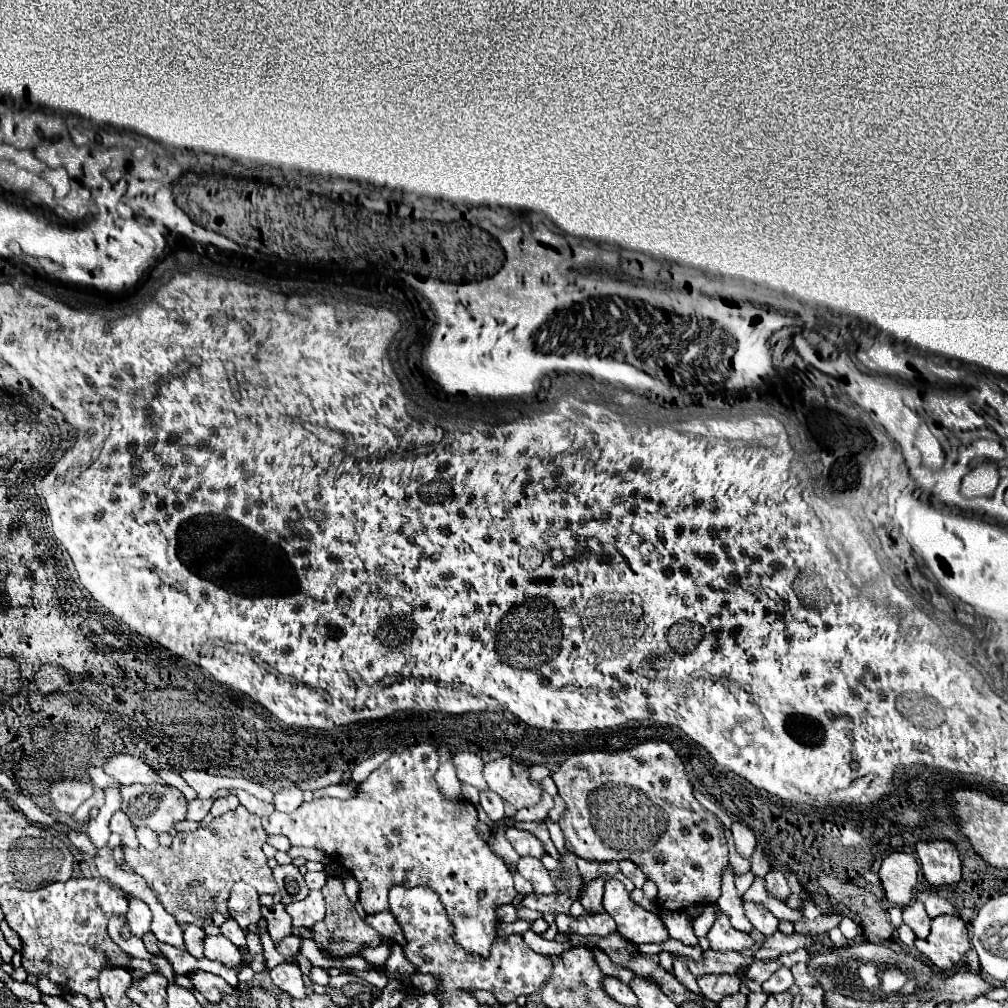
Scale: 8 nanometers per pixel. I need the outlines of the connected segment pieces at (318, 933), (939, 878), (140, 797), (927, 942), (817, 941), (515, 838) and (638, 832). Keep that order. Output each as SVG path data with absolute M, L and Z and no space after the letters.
M330 877L326 881L326 885L322 887L322 895L324 895L324 901L328 905L326 917L324 917L324 921L320 921L320 923L316 923L312 927L314 941L322 949L326 949L328 953L332 953L336 957L342 957L342 955L354 955L354 953L358 953L358 949L362 945L366 945L366 943L368 945L380 945L380 935L370 925L366 925L360 919L360 915L356 913L354 905L350 903L350 899L348 899L348 895L344 891L344 883L342 883L340 877Z
M922 841L916 843L916 855L920 859L926 881L934 887L958 883L962 877L962 863L956 845L950 841Z
M134 783L134 785L128 785L128 787L122 787L122 799L124 799L122 811L130 817L132 825L150 827L156 833L170 831L174 827L174 823L184 821L186 813L188 813L188 801L186 801L184 793L178 791L176 787L170 787L170 785L160 785L160 783L140 785L140 783Z
M940 915L932 919L930 935L916 939L914 945L938 969L952 969L970 951L970 937L958 915Z
M820 933L814 937L814 943L810 947L806 947L810 951L810 955L814 953L830 953L832 951L832 943L828 941L828 935L826 933Z
M508 827L506 829L506 839L510 841L510 845L516 849L518 855L530 855L530 857L542 857L544 855L544 847L542 843L532 837L530 833L518 829L518 827Z
M650 741L650 743L636 745L636 747L632 747L630 751L624 751L624 753L586 751L586 753L574 755L568 761L564 761L560 765L560 769L556 773L552 773L552 779L554 779L556 787L558 787L560 797L566 801L566 811L560 817L560 827L562 827L564 839L566 839L566 849L570 853L574 853L580 859L598 861L598 863L630 859L632 863L636 863L648 875L648 879L652 879L658 885L658 903L664 909L670 909L670 911L684 911L688 905L708 905L708 903L716 903L720 899L720 893L722 893L720 891L720 877L722 877L724 867L728 865L728 845L726 845L726 839L724 839L724 825L720 823L720 819L714 813L710 813L708 809L704 809L696 801L696 797L692 793L692 785L690 785L686 769L684 769L684 763L680 761L676 751L668 743L664 743L664 741Z

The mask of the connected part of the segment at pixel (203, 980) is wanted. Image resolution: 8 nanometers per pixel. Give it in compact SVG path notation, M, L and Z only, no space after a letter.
M196 971L194 975L190 975L194 987L210 1001L210 1003L220 1003L224 999L224 995L232 995L234 987L228 985L222 977L216 977L212 973L206 971Z

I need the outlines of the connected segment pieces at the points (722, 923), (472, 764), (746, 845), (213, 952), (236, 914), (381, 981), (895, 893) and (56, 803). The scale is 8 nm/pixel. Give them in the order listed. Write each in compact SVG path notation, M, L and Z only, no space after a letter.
M718 911L716 921L706 937L710 941L710 949L716 949L716 951L744 951L754 947L752 935L746 935L734 929L730 925L730 919L722 911Z
M456 753L452 757L452 763L456 767L456 775L462 783L474 785L478 791L488 791L488 785L482 777L484 761L474 753Z
M732 823L732 833L734 833L734 841L736 841L736 847L738 847L738 851L740 851L740 855L742 857L746 857L746 859L750 859L750 855L752 855L752 851L754 851L754 845L756 845L756 837L754 837L754 833L744 825L744 823Z
M224 935L204 939L204 957L212 961L220 961L228 969L236 969L242 963L240 951Z
M236 883L232 887L228 907L230 907L232 917L238 921L238 925L244 931L248 931L250 927L254 927L254 925L258 925L262 921L258 893L248 883Z
M344 969L344 971L346 973L352 973L356 977L362 977L362 979L370 981L370 983L374 983L378 987L384 987L388 983L388 977L384 975L384 971L354 971L354 969Z
M890 853L880 865L880 883L886 899L904 907L912 899L912 889L918 883L918 861L910 853Z
M60 779L50 789L50 805L64 815L72 815L86 799L90 799L96 791L96 785L90 781L78 779Z

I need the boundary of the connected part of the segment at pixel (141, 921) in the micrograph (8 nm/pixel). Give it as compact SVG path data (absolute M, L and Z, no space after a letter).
M132 899L130 901L130 909L126 913L126 919L128 919L128 927L130 927L132 935L142 937L150 929L152 913L150 913L150 909L148 909L148 905L144 901Z

